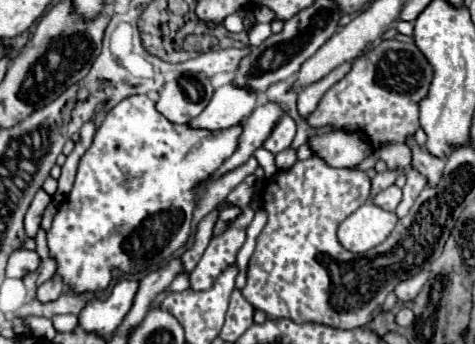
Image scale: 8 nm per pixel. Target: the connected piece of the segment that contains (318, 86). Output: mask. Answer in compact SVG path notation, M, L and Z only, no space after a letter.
M352 61L342 63L340 67L336 67L334 71L330 71L324 79L320 79L320 81L308 85L304 91L300 91L300 95L298 95L298 115L300 115L300 119L304 119L304 121L308 119L308 115L316 109L320 97L322 97L336 81L340 81L340 79L350 71L350 65L352 65Z

